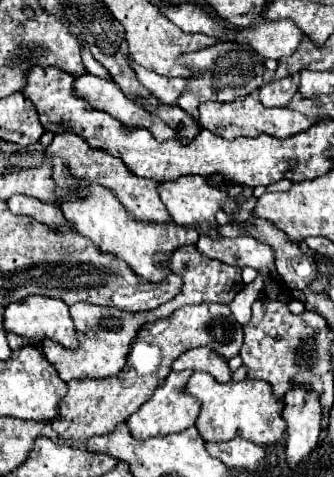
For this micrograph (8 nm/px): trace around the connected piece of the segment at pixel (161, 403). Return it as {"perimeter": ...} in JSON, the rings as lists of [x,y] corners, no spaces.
{"perimeter":[[[184,370],[184,372],[170,372],[168,380],[156,388],[154,396],[140,406],[138,412],[134,412],[128,418],[128,426],[130,432],[134,434],[134,438],[150,438],[150,436],[166,436],[172,432],[182,432],[190,426],[194,426],[194,418],[200,412],[200,402],[196,402],[196,398],[192,398],[188,392],[184,392],[184,386],[188,382],[188,378],[192,376],[192,370]]]}

